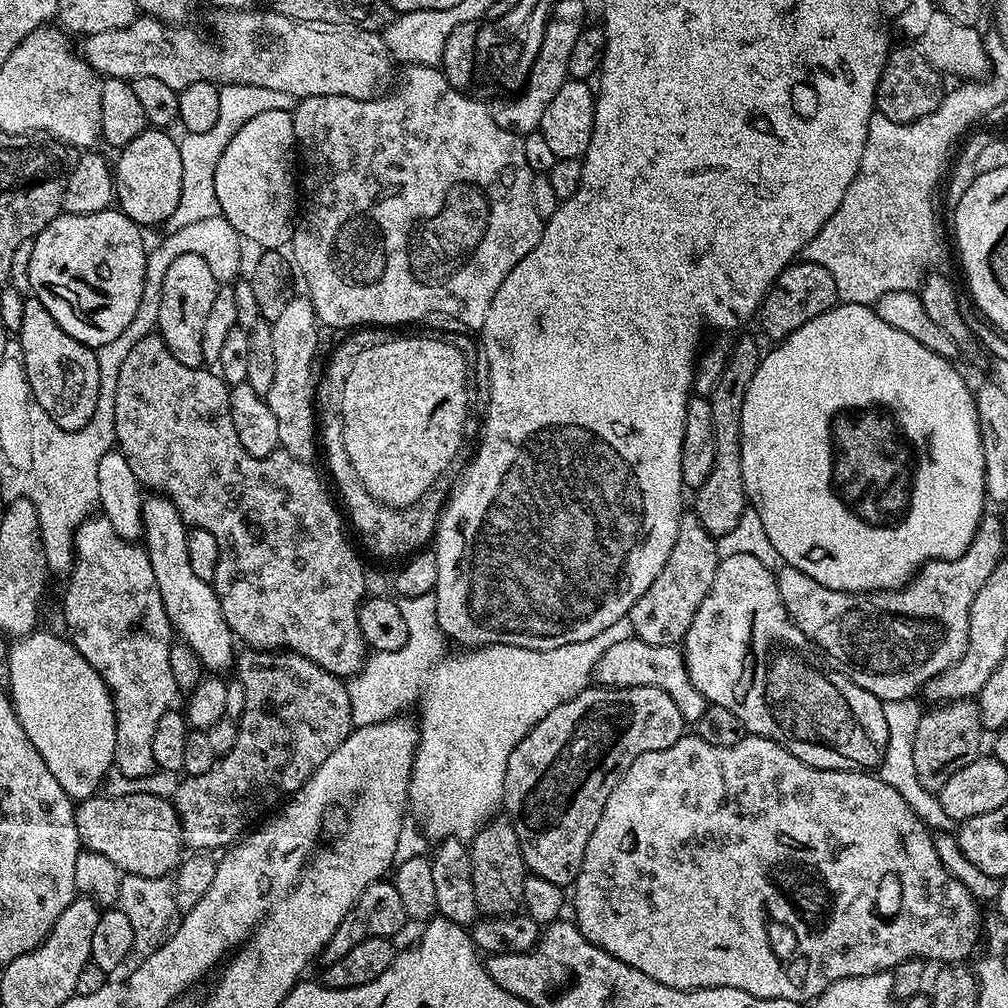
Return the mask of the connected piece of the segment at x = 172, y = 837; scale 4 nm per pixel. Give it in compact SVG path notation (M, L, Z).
M128 792L125 796L104 796L105 794L97 794L92 796L89 800L79 801L75 805L76 810L76 825L78 826L78 838L81 845L85 849L94 851L96 854L102 854L103 857L108 858L114 862L114 866L120 869L124 874L138 874L142 878L158 878L159 876L171 877L175 873L182 861L182 853L185 851L186 845L184 843L184 835L180 829L180 815L176 812L176 805L171 799L168 800L164 796L155 796L152 792Z

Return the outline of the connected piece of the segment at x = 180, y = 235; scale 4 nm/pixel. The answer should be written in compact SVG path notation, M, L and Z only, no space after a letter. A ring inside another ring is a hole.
M219 215L214 218L205 218L202 222L193 222L190 226L182 226L182 230L174 230L165 235L165 240L156 249L147 253L144 262L144 285L142 286L142 302L138 302L138 310L134 310L134 318L130 318L130 326L114 338L114 342L106 342L98 349L102 357L100 365L100 383L104 386L114 386L118 382L118 370L122 370L122 362L126 362L126 354L134 350L137 342L142 338L153 335L158 318L158 306L162 294L162 278L166 270L170 270L170 262L178 258L178 254L197 252L204 256L206 262L212 267L212 273L217 282L232 282L241 275L240 272L240 244L242 237L236 233L234 226L226 222L224 217Z

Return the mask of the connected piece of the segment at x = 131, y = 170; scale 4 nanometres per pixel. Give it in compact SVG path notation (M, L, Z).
M151 126L144 129L134 142L130 142L125 148L119 149L117 160L114 160L114 183L116 185L115 203L119 211L127 214L135 224L147 226L147 224L163 225L178 210L178 198L182 194L182 154L177 137L168 130L161 130Z

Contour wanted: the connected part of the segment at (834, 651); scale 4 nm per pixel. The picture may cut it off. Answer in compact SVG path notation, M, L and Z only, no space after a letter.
M992 514L985 515L980 522L980 529L977 530L976 536L972 539L972 544L959 556L953 560L931 560L925 564L911 581L904 585L903 588L895 590L881 590L878 592L839 592L838 590L830 590L826 586L822 586L822 582L814 582L814 578L810 578L810 574L802 574L802 570L781 567L776 572L776 584L782 589L784 605L788 611L788 618L795 622L798 630L802 630L802 634L806 634L809 645L821 648L826 655L829 656L831 667L850 682L854 682L858 686L862 686L862 690L866 690L870 694L874 694L881 702L890 699L906 699L915 697L917 693L923 689L926 682L930 682L930 678L934 678L938 674L942 674L942 670L946 670L950 666L954 666L954 662L958 662L962 658L962 654L968 645L968 635L970 634L970 608L974 602L974 598L978 598L978 594L982 590L982 586L986 586L986 578L990 578L990 574L1000 563L1004 552L1004 524L998 517Z

